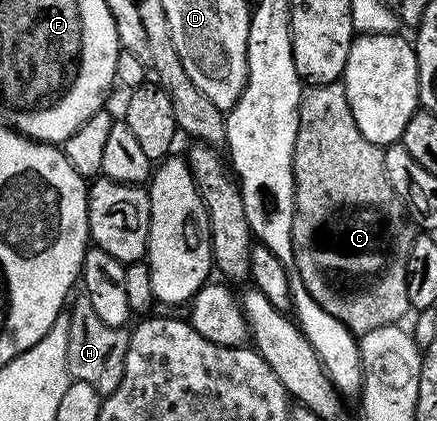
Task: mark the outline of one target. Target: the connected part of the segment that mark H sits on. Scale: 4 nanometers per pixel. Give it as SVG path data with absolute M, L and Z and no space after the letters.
M83 293L78 294L78 299L72 300L68 308L69 336L67 337L67 369L70 380L78 379L87 381L101 396L110 395L115 389L119 389L119 381L123 381L123 361L127 361L127 349L129 348L130 332L125 327L112 327L106 325L102 319L91 309L91 301Z

